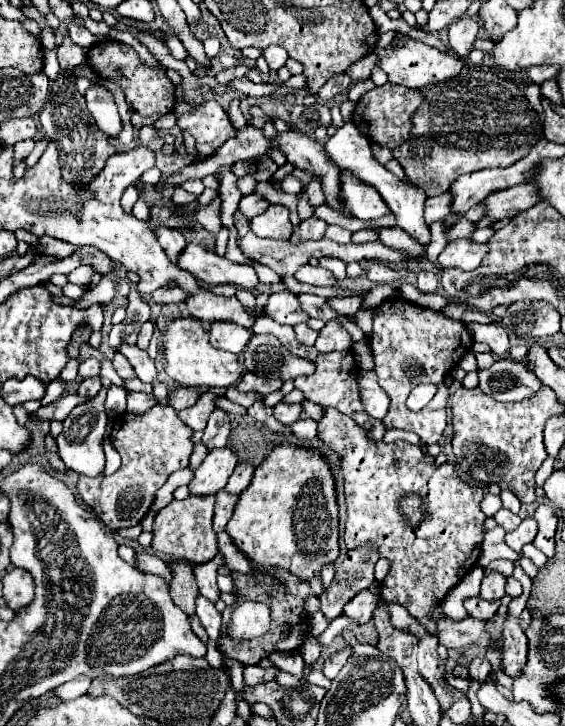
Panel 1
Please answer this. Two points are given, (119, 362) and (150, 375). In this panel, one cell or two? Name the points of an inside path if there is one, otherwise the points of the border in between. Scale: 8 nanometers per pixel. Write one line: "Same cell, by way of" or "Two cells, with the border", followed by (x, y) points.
Two cells, with the border (119, 352), (122, 353), (122, 355), (124, 355), (126, 359), (128, 359), (130, 365), (132, 365), (132, 367), (134, 368), (137, 377)

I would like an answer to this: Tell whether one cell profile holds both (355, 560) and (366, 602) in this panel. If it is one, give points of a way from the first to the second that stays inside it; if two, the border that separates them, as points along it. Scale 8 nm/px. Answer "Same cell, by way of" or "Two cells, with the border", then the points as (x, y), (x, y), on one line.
Two cells, with the border (343, 614), (343, 608), (350, 602), (350, 599), (353, 599), (358, 593), (360, 593), (360, 591), (363, 591), (364, 589), (368, 588)

